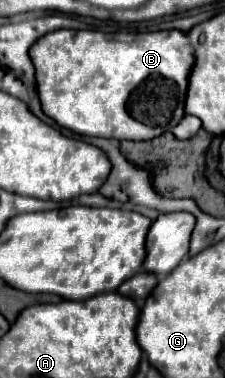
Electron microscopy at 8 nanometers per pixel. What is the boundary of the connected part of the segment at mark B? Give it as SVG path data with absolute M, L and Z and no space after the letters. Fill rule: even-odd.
M60 29L40 37L30 47L30 59L36 69L36 87L42 111L60 127L80 135L106 139L146 141L170 131L184 117L184 99L188 75L194 63L192 45L184 31L156 33L102 33Z

